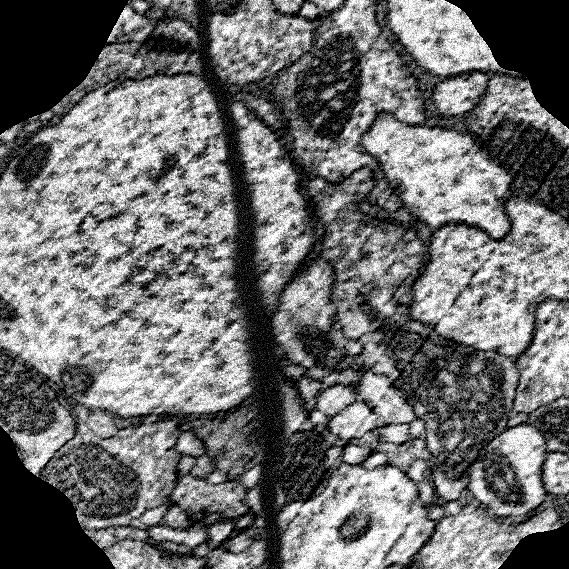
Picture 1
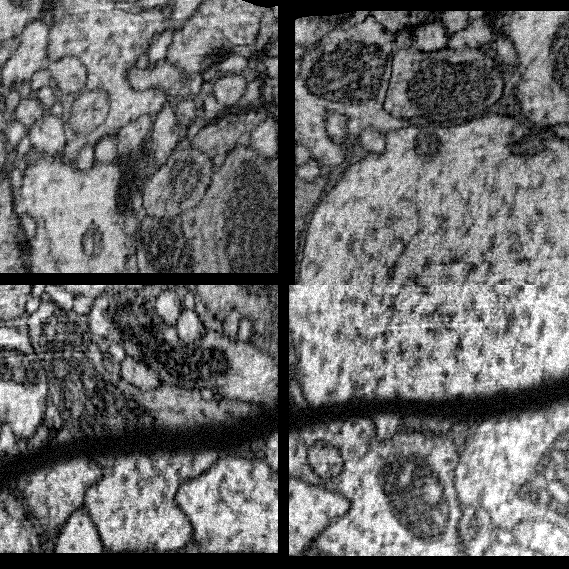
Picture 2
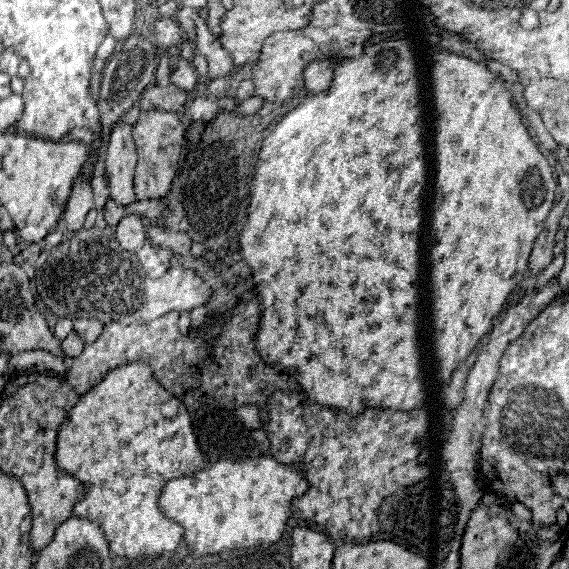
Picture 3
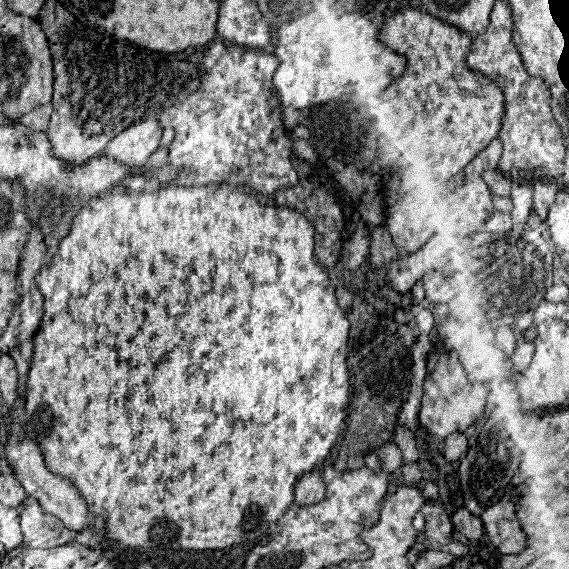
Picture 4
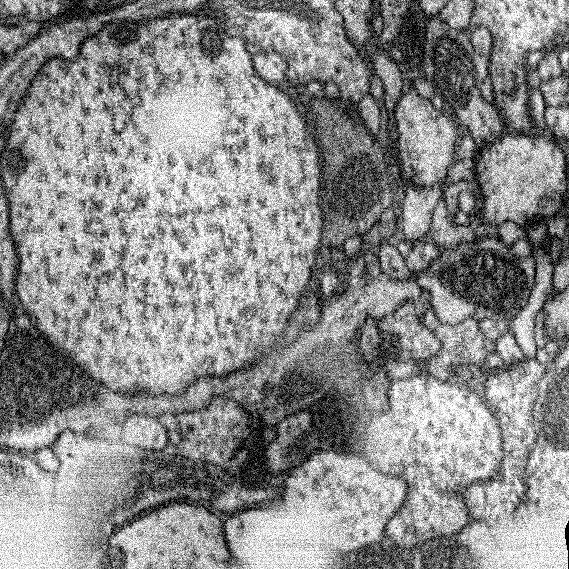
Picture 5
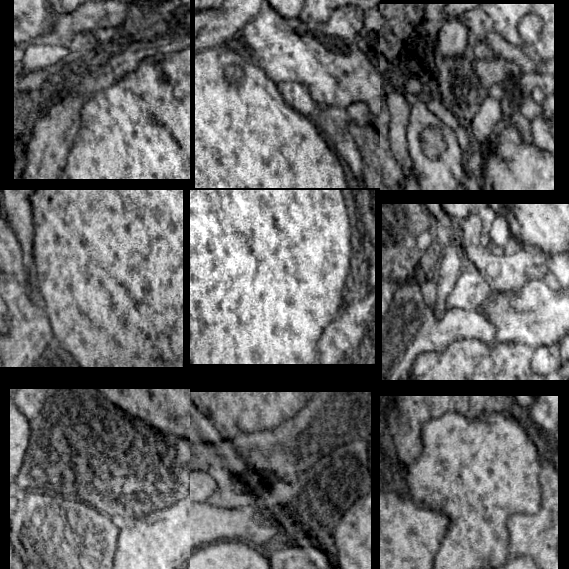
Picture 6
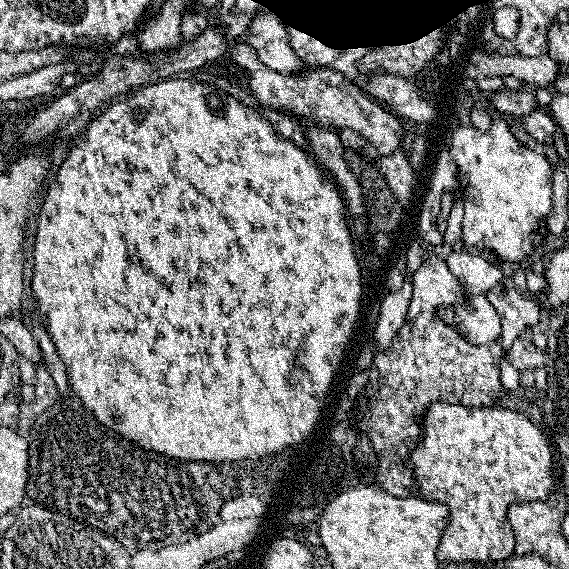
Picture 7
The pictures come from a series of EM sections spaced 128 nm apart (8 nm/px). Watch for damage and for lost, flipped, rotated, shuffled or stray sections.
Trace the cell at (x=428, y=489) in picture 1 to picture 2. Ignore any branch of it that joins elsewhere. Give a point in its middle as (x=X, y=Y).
(x=59, y=297)

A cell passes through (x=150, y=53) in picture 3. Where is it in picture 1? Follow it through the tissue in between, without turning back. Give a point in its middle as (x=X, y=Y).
(x=239, y=544)

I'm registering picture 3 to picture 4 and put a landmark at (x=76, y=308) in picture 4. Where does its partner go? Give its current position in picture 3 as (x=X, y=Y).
(x=461, y=305)

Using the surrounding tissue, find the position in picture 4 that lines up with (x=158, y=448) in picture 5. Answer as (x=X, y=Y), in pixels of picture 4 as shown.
(x=163, y=113)

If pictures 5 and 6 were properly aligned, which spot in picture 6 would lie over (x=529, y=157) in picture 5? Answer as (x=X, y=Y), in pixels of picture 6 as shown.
(x=541, y=173)

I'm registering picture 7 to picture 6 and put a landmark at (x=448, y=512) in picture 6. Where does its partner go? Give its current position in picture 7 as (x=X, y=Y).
(x=437, y=502)

